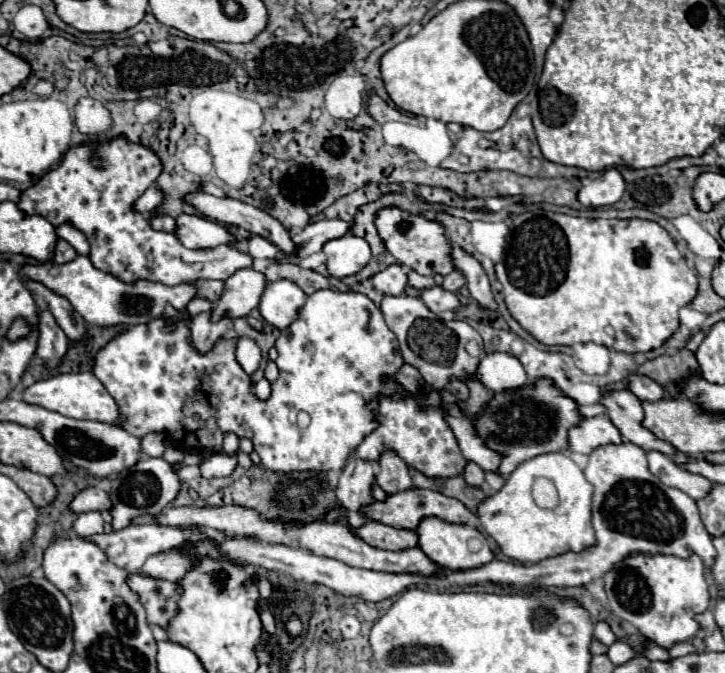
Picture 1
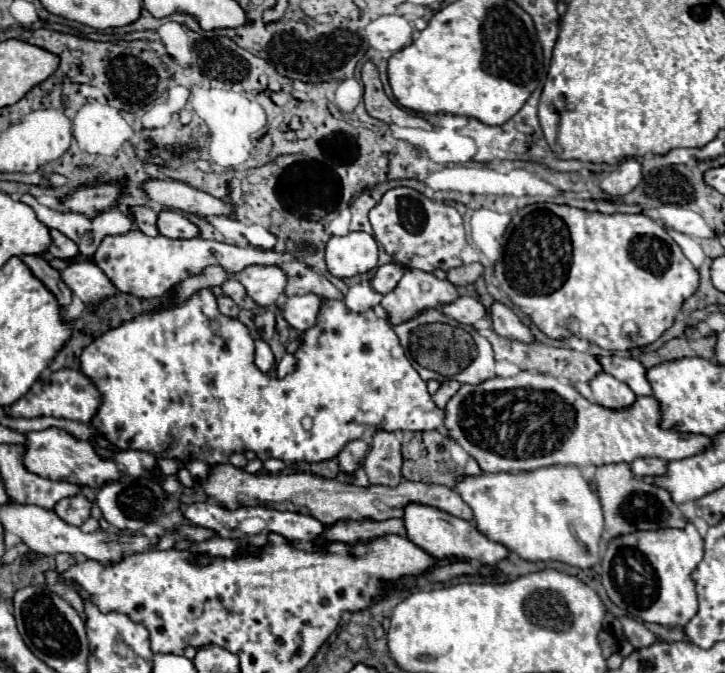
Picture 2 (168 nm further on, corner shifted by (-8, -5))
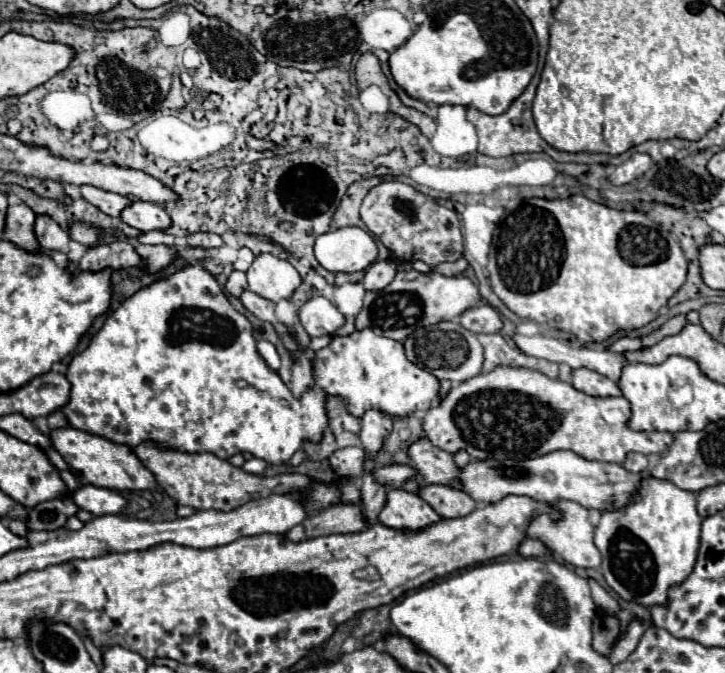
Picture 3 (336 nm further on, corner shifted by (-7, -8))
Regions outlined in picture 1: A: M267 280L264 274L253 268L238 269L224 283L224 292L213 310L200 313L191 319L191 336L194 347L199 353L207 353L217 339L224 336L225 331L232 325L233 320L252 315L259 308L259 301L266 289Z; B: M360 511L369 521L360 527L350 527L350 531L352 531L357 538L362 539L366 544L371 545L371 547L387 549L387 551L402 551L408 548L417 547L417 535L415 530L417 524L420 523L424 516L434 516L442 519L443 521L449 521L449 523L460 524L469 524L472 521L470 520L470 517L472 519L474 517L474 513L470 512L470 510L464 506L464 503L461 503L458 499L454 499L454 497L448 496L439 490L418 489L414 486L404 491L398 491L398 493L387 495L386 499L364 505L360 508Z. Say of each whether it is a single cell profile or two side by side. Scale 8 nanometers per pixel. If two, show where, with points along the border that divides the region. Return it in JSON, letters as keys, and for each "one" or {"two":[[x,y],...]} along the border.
{"A":{"two":[[213,310],[211,313],[213,319],[219,319],[226,314],[232,320]]},"B":{"two":[[369,520],[376,520],[391,526],[414,530]]}}

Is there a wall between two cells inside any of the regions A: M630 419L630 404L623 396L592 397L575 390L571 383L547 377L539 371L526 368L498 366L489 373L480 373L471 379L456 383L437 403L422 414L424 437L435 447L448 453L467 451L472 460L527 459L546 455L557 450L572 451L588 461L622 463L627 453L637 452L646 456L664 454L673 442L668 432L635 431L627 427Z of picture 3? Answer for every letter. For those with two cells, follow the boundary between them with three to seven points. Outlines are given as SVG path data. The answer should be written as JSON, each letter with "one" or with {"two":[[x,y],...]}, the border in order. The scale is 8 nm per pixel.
{"A":"one"}

